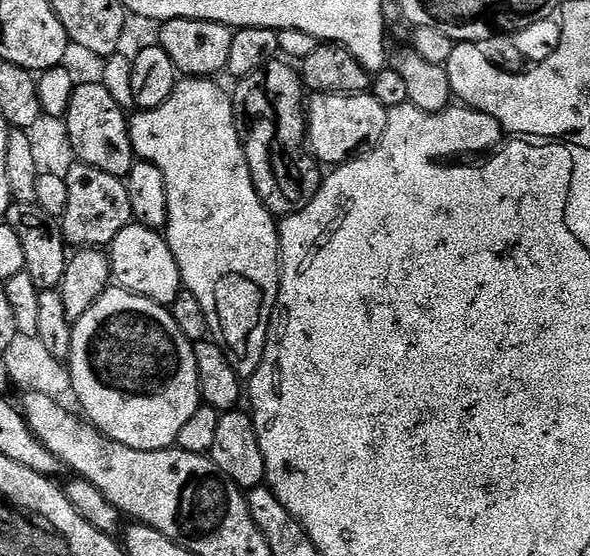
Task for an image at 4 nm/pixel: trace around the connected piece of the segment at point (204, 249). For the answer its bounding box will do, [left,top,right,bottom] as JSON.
[129,79,281,379]

